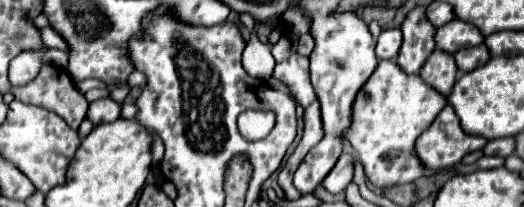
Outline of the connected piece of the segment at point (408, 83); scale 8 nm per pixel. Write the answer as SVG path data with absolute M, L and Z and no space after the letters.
M381 60L371 78L359 90L353 104L353 124L347 132L347 140L357 150L365 174L375 186L395 186L403 182L415 182L423 176L437 176L439 172L451 170L455 174L469 174L485 168L503 166L503 158L483 156L475 164L455 164L443 170L429 170L421 164L417 154L413 156L415 140L423 130L431 126L435 116L447 106L447 96L433 90L433 86L425 84L419 74L405 74L395 62Z

